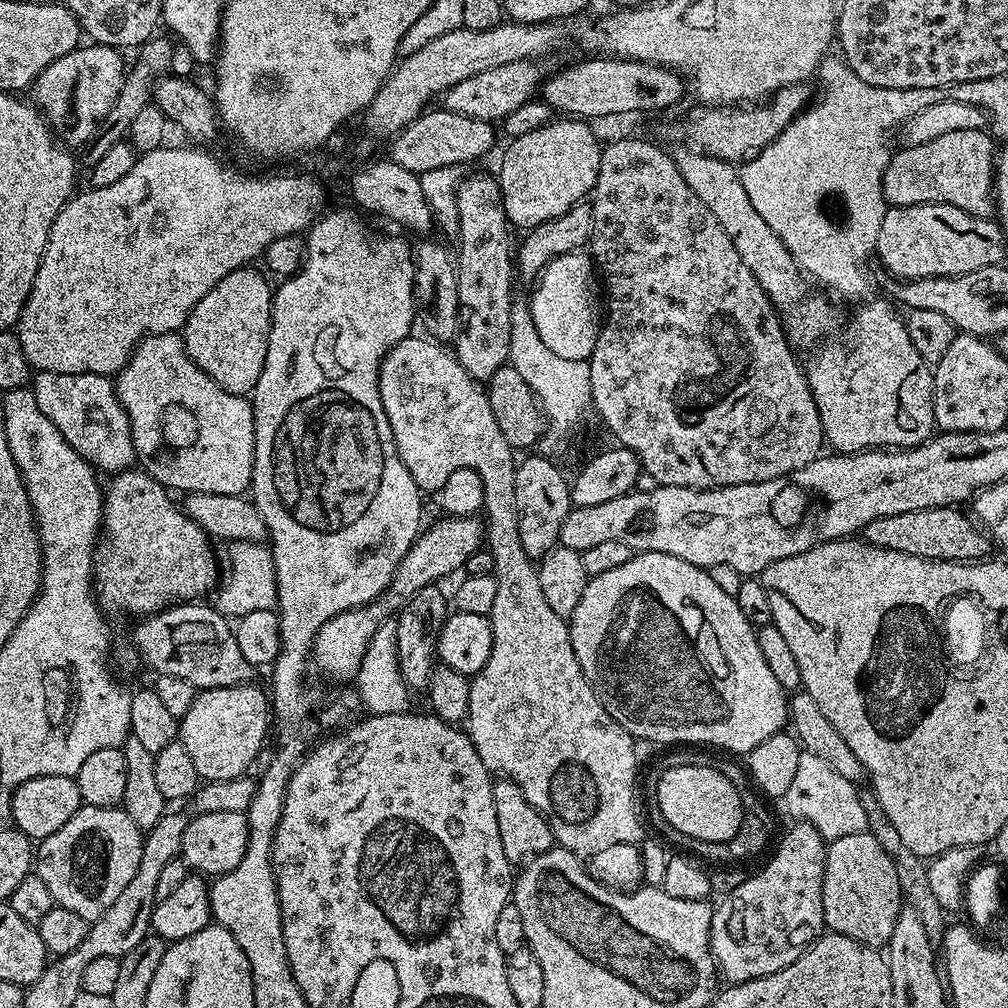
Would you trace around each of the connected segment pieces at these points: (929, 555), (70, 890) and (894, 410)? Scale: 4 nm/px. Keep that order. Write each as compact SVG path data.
M956 506L910 510L910 514L890 514L874 518L862 530L864 543L886 550L898 550L898 554L910 554L923 560L954 560L979 562L989 555L989 537L985 529L971 515Z
M123 807L89 808L78 810L62 830L39 841L34 852L35 875L46 882L53 901L66 910L74 910L82 918L95 922L126 886L138 870L142 858L144 836L140 828L130 822Z
M887 299L871 300L857 307L861 308L844 332L845 341L836 340L833 344L824 344L809 358L808 364L806 360L808 385L818 406L824 439L829 449L840 454L916 448L931 440L937 431L932 401L933 365L927 364L922 354L914 350L905 317L899 316Z

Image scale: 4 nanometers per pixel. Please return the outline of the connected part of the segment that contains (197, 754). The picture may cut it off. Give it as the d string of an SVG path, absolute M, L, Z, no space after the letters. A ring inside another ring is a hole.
M249 682L197 691L190 710L178 720L178 739L194 761L201 781L229 780L245 775L256 760L270 724L270 696Z

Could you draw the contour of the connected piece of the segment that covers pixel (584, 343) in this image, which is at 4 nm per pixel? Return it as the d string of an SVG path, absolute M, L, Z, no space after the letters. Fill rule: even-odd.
M583 251L556 256L544 267L534 287L530 311L538 338L561 358L587 360L602 327L602 292L591 259Z

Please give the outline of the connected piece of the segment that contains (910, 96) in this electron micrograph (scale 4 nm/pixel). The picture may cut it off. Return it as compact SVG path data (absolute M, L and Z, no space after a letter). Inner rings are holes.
M835 55L825 56L818 69L819 75L823 75L824 97L801 112L757 157L745 163L739 173L754 210L762 214L766 226L770 226L770 230L774 230L782 240L801 272L811 279L813 276L828 288L837 288L837 293L842 294L860 288L860 284L856 284L856 276L860 276L860 260L867 260L864 252L875 253L876 250L878 230L886 211L884 171L894 151L893 145L888 145L892 131L895 128L897 131L905 120L918 114L926 105L933 104L938 92L934 88L870 86L862 82L862 78L858 78L858 74L854 74L839 55ZM828 192L844 196L844 204L848 204L848 228L840 228L840 232L836 232L836 228L824 220L824 212L820 212L820 200L824 200Z

